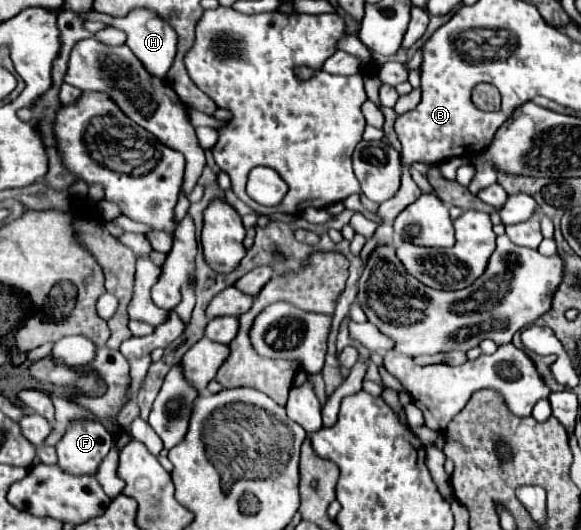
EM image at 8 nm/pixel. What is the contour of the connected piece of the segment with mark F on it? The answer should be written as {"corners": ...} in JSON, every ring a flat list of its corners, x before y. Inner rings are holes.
{"corners":[[77,418,57,442,57,464,71,474,95,474,113,444,113,436,101,422]]}

